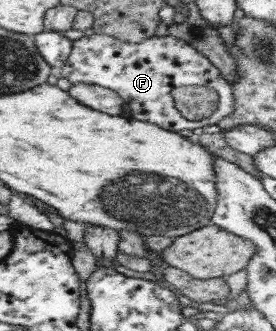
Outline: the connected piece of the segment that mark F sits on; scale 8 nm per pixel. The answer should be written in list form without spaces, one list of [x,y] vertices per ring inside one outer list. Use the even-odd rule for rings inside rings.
[[[94,32],[90,36],[83,36],[74,41],[74,48],[65,66],[57,72],[59,77],[63,77],[71,84],[86,83],[98,84],[110,90],[115,90],[126,102],[127,111],[130,116],[144,122],[153,122],[158,126],[165,127],[166,130],[194,130],[194,128],[204,128],[210,124],[218,124],[226,116],[230,116],[236,110],[236,97],[234,97],[233,84],[226,80],[222,72],[213,64],[213,61],[203,55],[197,47],[193,47],[185,40],[176,38],[170,34],[165,36],[154,36],[140,43],[124,42],[122,39]],[[182,84],[202,84],[210,86],[220,92],[220,112],[216,112],[210,120],[212,122],[190,122],[186,120],[175,104],[175,88]]]

